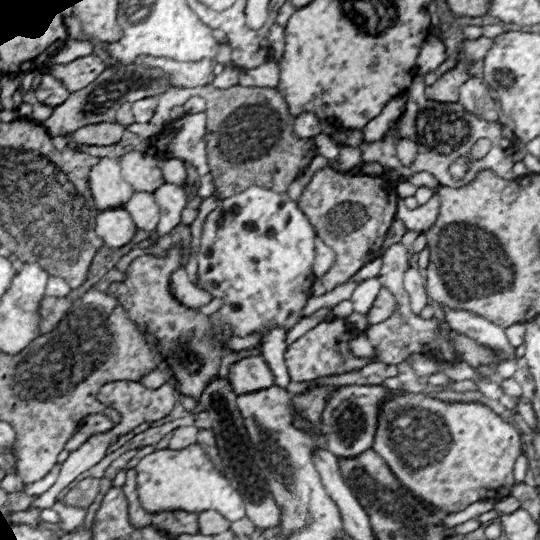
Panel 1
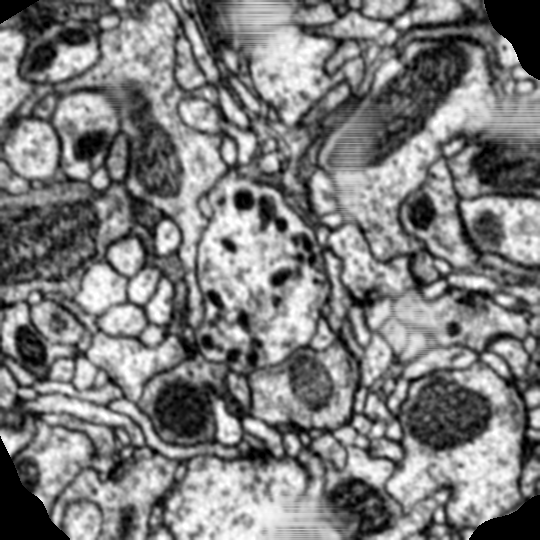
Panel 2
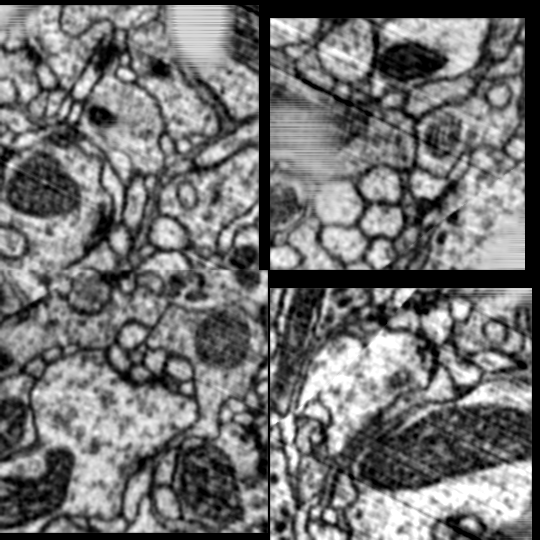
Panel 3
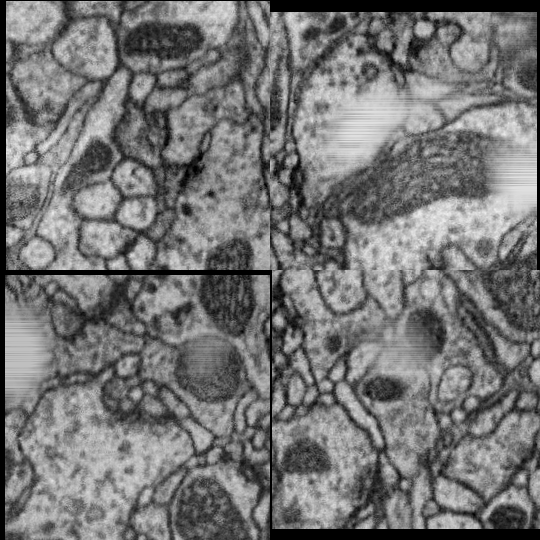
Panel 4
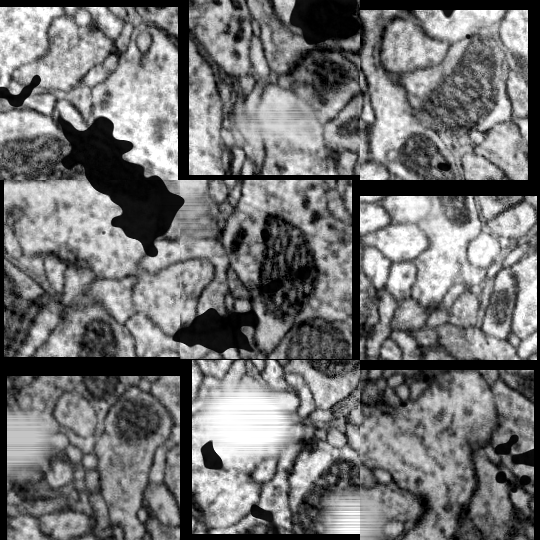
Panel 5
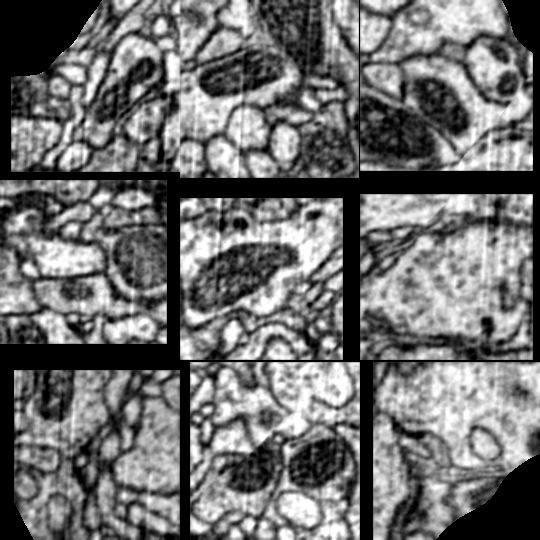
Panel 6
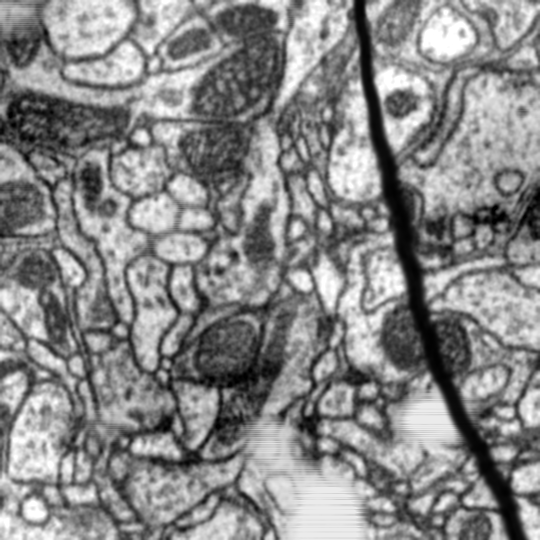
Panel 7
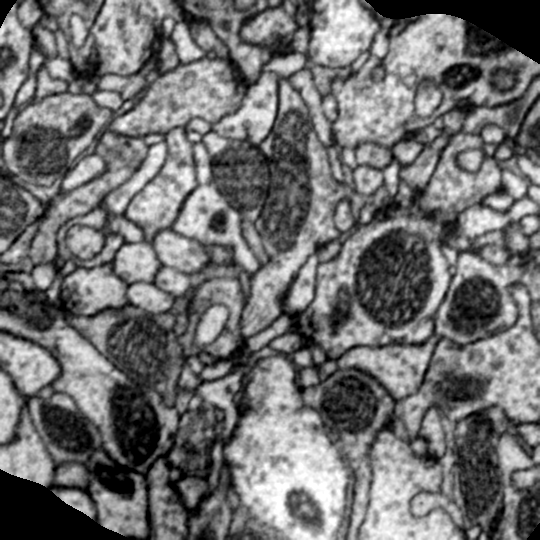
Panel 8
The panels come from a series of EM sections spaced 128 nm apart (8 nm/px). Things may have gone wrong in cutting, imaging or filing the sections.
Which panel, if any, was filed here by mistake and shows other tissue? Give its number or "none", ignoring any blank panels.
none

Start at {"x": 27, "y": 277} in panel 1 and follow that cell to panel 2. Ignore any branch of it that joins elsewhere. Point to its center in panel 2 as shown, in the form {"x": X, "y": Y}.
{"x": 87, "y": 122}

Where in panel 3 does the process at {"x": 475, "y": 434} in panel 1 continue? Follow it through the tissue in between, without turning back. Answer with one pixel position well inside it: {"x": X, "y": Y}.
{"x": 245, "y": 94}

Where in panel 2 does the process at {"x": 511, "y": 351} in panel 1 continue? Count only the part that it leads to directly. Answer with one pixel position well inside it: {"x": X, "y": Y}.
{"x": 457, "y": 357}

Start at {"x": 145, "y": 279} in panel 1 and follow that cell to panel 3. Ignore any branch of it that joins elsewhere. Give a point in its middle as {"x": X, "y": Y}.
{"x": 303, "y": 440}

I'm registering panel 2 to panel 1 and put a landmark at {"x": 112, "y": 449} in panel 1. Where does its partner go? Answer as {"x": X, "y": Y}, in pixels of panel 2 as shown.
{"x": 220, "y": 68}

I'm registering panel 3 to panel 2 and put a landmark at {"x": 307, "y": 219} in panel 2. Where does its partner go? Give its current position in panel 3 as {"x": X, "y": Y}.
{"x": 298, "y": 497}

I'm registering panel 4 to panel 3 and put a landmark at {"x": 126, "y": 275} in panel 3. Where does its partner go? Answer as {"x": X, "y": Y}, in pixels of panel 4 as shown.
{"x": 108, "y": 313}

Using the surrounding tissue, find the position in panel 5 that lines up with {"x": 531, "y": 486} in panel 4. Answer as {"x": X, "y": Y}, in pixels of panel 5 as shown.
{"x": 12, "y": 520}

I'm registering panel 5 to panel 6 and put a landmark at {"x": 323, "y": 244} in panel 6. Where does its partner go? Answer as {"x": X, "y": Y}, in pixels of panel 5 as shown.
{"x": 276, "y": 170}

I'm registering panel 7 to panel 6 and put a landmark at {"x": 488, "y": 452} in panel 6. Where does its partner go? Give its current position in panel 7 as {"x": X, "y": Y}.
{"x": 511, "y": 186}

